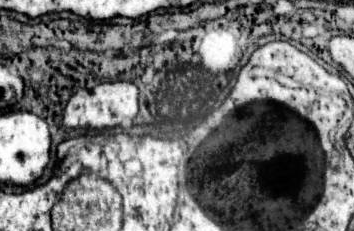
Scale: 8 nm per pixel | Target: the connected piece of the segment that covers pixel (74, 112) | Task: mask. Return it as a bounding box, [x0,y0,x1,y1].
[63,82,139,128]

